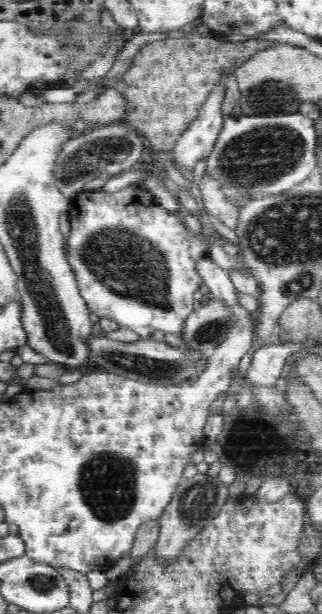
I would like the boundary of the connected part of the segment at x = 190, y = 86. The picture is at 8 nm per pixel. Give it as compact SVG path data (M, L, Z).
M197 32L142 45L132 58L129 70L119 77L114 87L131 106L123 123L137 130L153 151L173 153L177 139L199 114L207 96L215 90L225 70L236 70L251 56L273 45L278 45L278 42L254 38L212 38Z

